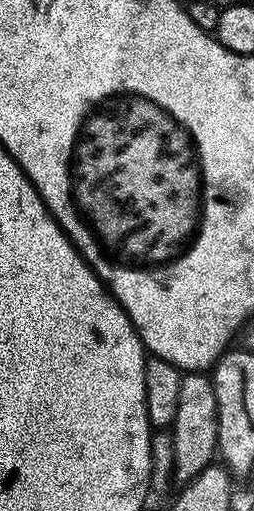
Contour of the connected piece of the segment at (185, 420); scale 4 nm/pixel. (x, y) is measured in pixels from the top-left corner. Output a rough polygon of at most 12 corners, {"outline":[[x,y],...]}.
{"outline":[[186,373],[174,422],[174,479],[215,462],[214,381]]}

